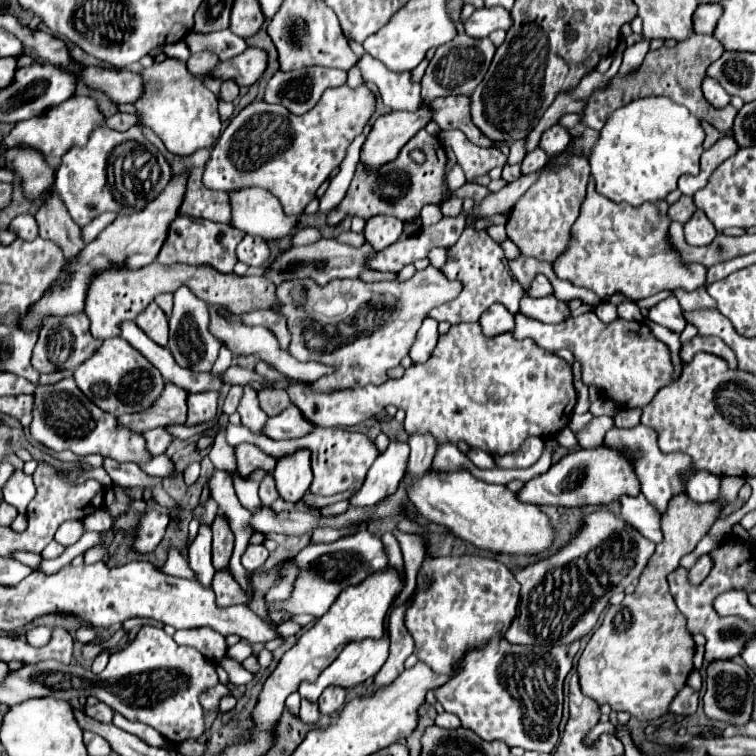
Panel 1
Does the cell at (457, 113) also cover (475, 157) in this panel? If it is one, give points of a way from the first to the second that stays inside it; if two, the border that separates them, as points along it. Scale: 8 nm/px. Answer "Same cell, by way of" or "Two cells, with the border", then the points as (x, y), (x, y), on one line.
Two cells, with the border (442, 131), (459, 129), (477, 146), (492, 147)

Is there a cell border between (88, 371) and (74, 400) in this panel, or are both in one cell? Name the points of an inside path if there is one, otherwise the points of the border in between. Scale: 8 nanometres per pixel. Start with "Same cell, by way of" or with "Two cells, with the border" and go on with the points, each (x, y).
Two cells, with the border (73, 376), (81, 392), (89, 400), (92, 400), (92, 403), (95, 403), (103, 412), (108, 412), (116, 417)

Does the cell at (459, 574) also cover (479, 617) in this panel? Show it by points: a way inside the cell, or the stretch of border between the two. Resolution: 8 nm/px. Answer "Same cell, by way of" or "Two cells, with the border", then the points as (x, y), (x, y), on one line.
Same cell, by way of (469, 588), (469, 617)

